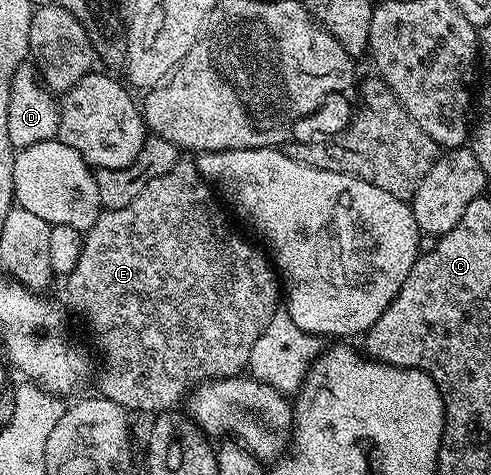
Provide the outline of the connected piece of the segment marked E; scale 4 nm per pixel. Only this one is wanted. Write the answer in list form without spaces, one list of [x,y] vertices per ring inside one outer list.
[[[179,160],[175,166],[164,176],[156,176],[151,180],[125,208],[115,210],[103,209],[100,217],[92,229],[85,233],[82,239],[82,251],[80,260],[76,260],[76,268],[65,275],[66,298],[70,306],[78,314],[86,317],[90,330],[94,333],[94,342],[102,353],[102,362],[106,367],[102,370],[101,397],[111,398],[116,404],[120,404],[127,411],[154,410],[153,412],[170,412],[175,409],[174,402],[178,402],[195,384],[212,378],[232,378],[241,375],[249,367],[252,356],[252,344],[260,340],[264,328],[272,320],[274,314],[280,310],[280,278],[272,265],[265,249],[257,250],[246,238],[241,238],[236,231],[230,227],[224,211],[218,207],[214,199],[215,191],[211,183],[203,178],[193,161]]]

